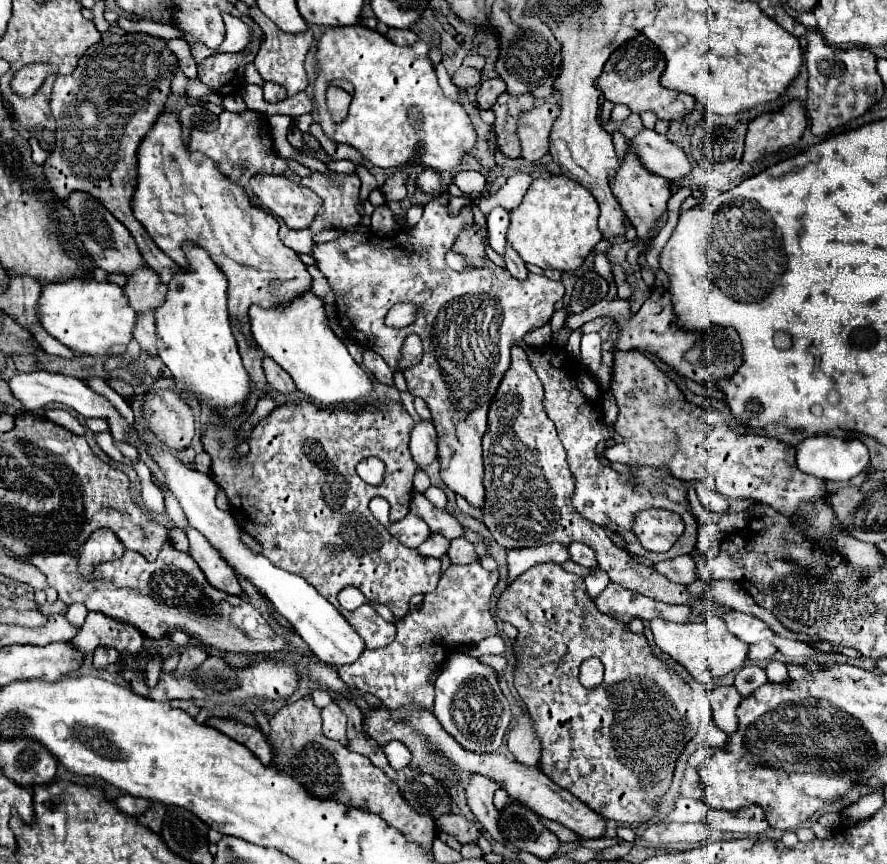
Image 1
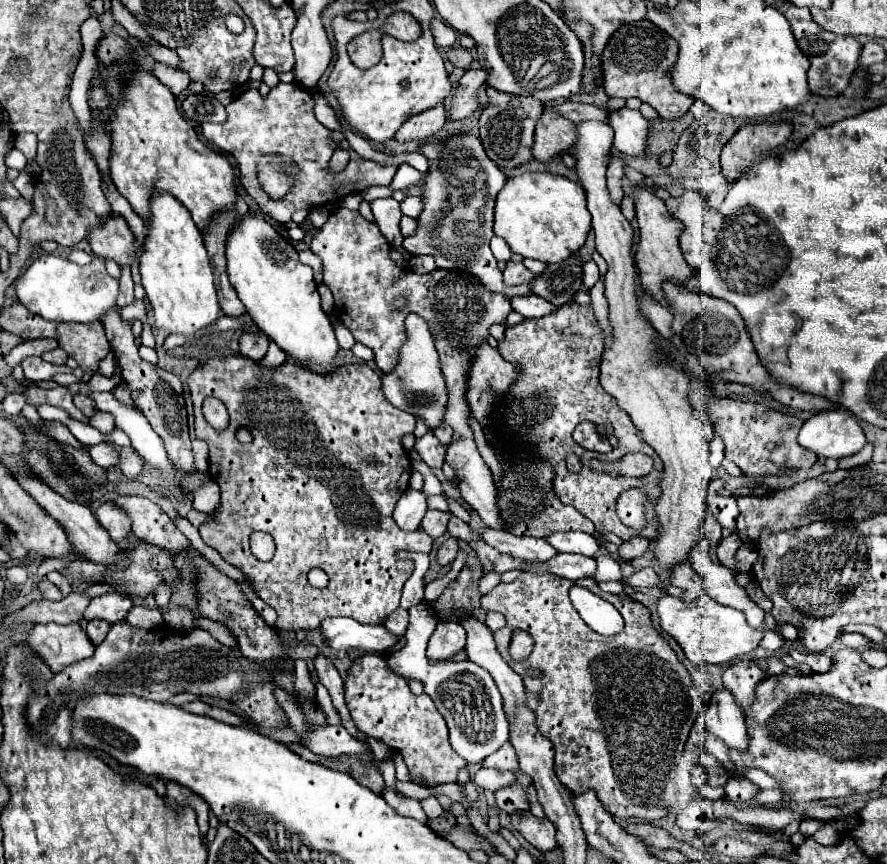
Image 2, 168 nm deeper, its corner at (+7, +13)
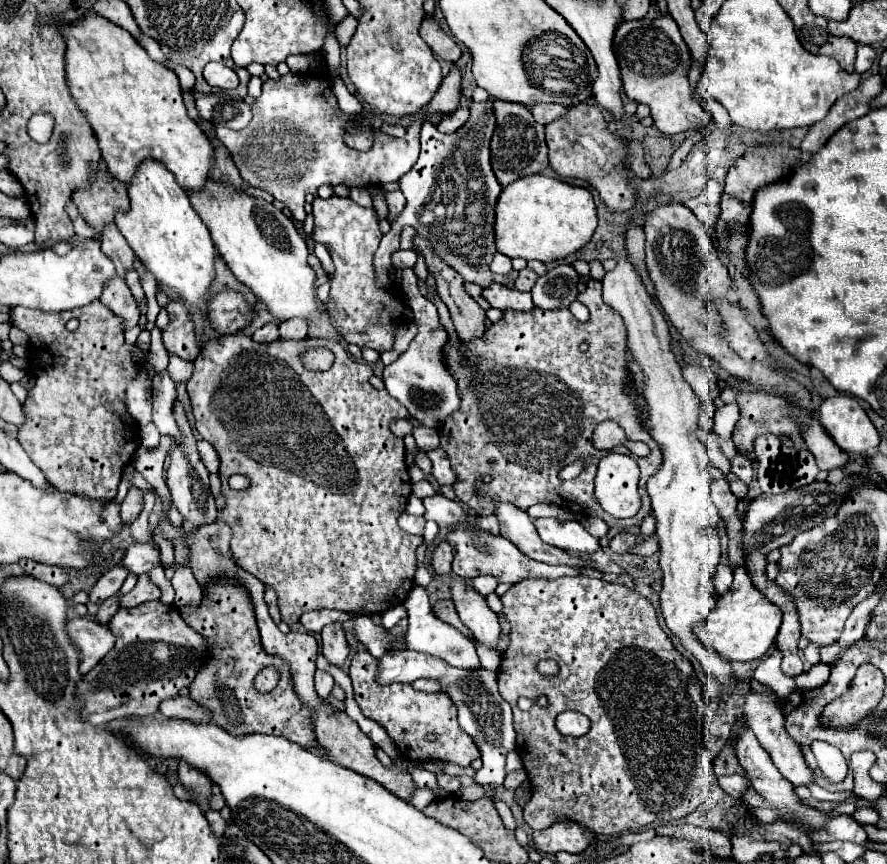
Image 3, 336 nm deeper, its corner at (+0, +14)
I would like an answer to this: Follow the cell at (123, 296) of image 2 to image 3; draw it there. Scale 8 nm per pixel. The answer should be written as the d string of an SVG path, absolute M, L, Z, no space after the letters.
M109 223L109 225L103 227L103 231L101 231L101 251L113 261L117 275L125 277L127 269L133 267L135 253L129 247L129 243L125 241L125 237L119 233L115 223Z

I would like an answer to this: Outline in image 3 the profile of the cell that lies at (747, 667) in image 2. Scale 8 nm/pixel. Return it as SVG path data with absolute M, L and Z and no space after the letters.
M747 693L745 697L745 719L749 729L759 737L759 743L765 747L765 751L771 755L775 767L783 773L785 779L791 779L793 785L807 785L813 781L813 771L809 769L803 753L801 753L801 745L789 737L787 729L785 729L785 717L783 713L777 709L777 697L775 695L759 695L759 693Z

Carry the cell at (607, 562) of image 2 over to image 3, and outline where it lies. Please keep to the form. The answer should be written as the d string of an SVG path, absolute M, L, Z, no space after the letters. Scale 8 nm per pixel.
M459 523L455 525L445 539L453 547L453 573L463 579L475 579L479 575L493 575L499 583L519 583L531 577L543 577L543 579L557 579L565 575L579 575L579 569L567 567L567 565L547 565L529 559L525 553L521 553L509 539L503 535L491 535L489 531L479 529L477 525Z

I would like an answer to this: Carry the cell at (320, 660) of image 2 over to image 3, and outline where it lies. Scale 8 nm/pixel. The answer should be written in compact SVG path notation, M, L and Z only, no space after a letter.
M331 623L331 625L323 627L321 635L323 635L321 653L327 657L329 663L341 665L345 661L345 657L349 655L349 645L347 645L347 639L345 639L343 623Z

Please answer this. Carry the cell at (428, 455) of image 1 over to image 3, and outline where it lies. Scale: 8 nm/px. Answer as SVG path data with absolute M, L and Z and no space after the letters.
M443 449L429 451L429 459L433 461L433 471L431 471L431 475L435 477L435 481L439 483L439 487L443 487L443 485L453 485L453 483L457 481L457 475L455 475L455 471L451 469L451 463L449 463L449 459L445 457L445 451L443 451Z

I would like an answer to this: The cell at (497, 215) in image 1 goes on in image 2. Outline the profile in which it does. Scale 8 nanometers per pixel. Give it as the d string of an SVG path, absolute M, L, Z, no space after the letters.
M492 236L490 246L492 246L492 252L494 252L496 260L502 260L502 262L508 262L508 260L510 260L512 250L510 250L510 246L508 246L500 236Z

